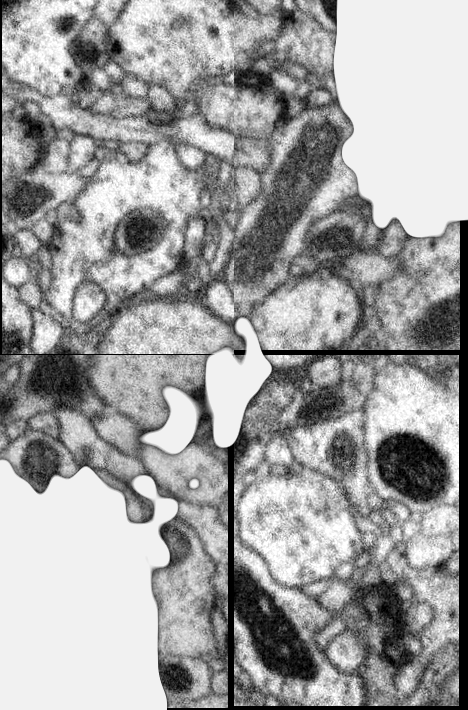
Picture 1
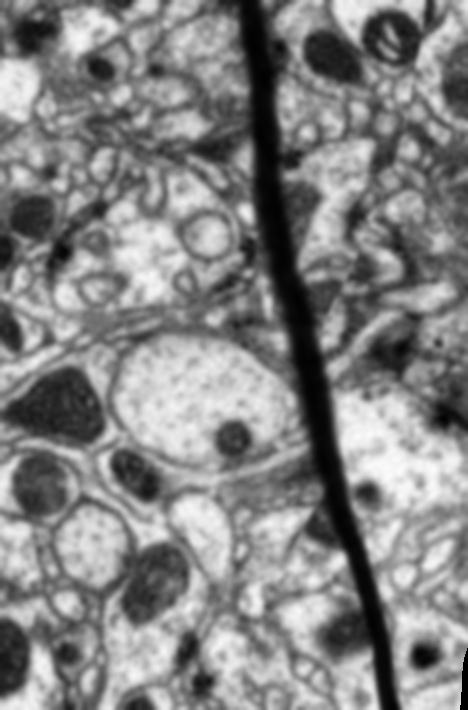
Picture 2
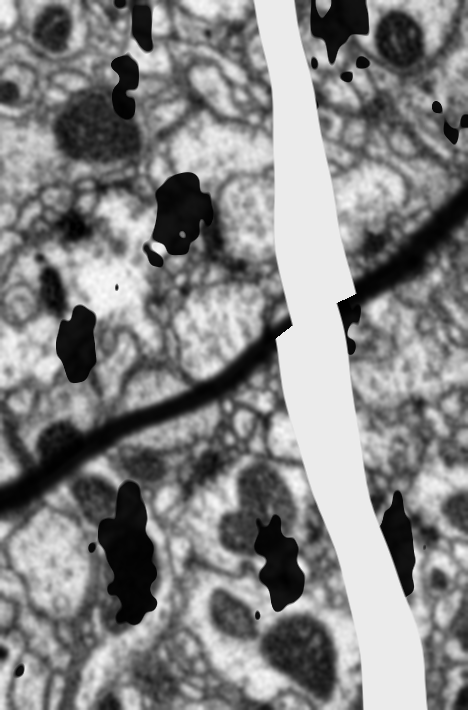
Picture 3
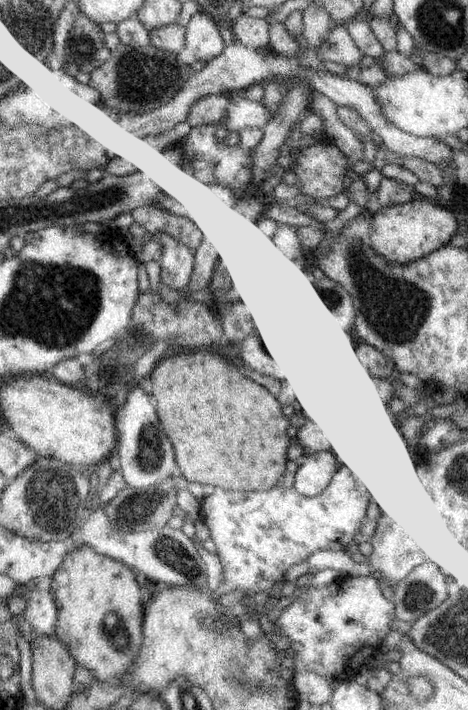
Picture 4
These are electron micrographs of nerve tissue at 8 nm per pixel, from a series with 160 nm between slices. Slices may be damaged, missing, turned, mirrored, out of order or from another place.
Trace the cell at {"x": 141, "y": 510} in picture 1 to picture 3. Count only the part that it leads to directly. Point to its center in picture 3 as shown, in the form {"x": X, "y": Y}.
{"x": 53, "y": 556}

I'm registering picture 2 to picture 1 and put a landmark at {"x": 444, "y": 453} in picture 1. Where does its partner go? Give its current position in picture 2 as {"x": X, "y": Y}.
{"x": 419, "y": 486}

